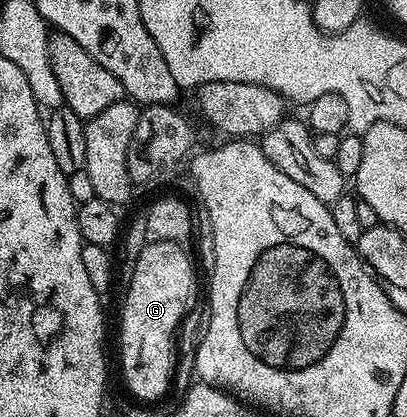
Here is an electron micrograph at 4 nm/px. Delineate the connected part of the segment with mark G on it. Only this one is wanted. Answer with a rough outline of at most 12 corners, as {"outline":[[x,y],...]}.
{"outline":[[147,243],[119,319],[123,379],[159,401],[199,279],[182,243]]}

